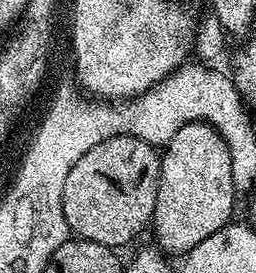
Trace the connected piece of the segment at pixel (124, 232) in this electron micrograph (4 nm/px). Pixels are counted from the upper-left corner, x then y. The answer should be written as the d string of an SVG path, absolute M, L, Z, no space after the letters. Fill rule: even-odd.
M115 134L114 137L104 140L100 144L96 144L88 152L84 152L84 156L80 156L80 160L76 160L76 164L72 164L72 172L68 172L68 180L64 180L62 207L64 208L64 220L70 225L71 235L79 238L86 238L89 242L104 244L111 248L119 248L118 246L128 245L145 226L147 229L147 227L151 225L154 217L154 201L156 200L156 192L158 191L161 167L162 160L156 147L150 142L145 142L143 138L134 137L133 134Z

